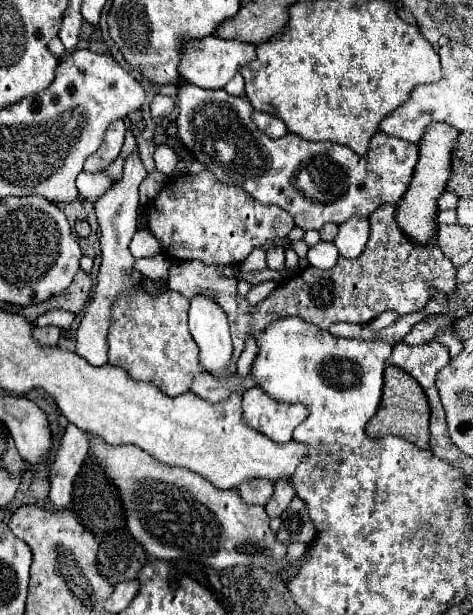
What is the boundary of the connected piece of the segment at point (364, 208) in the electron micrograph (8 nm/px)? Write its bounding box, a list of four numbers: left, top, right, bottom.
[176,82,418,230]

